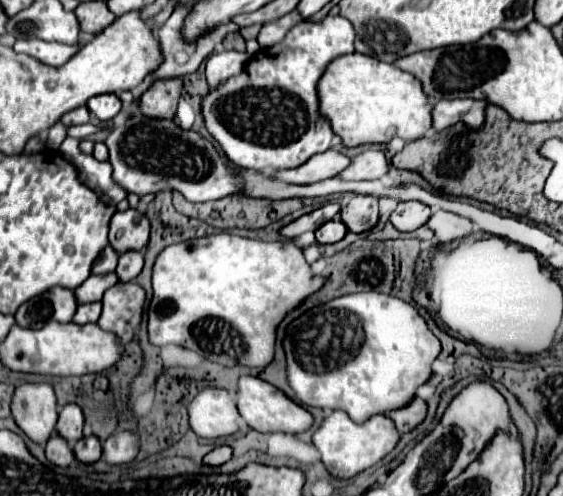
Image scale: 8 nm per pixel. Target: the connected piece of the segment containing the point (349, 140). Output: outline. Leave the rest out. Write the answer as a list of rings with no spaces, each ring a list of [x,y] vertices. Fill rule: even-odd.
[[[345,54],[343,58],[335,58],[321,82],[319,82],[319,98],[321,98],[321,114],[329,118],[333,132],[341,136],[345,146],[359,146],[359,144],[377,144],[377,142],[391,142],[395,136],[411,142],[415,138],[423,138],[433,128],[433,104],[429,96],[423,92],[421,80],[413,78],[413,74],[399,70],[395,64],[381,62],[377,58],[369,58],[363,54]]]

